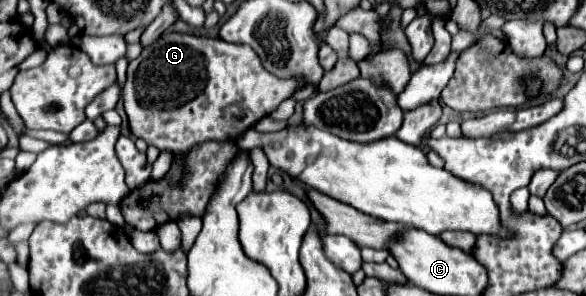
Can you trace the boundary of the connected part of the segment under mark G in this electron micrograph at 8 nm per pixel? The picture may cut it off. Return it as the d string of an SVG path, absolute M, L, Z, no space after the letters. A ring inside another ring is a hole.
M164 33L130 61L122 99L130 133L160 151L170 151L174 157L172 169L168 171L170 185L182 185L188 173L184 157L194 145L204 141L236 141L298 87L302 83L296 79L278 79L268 73L248 45Z

